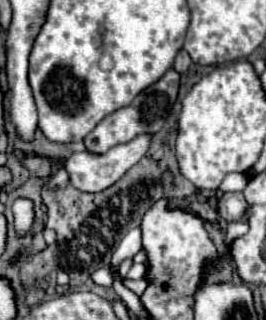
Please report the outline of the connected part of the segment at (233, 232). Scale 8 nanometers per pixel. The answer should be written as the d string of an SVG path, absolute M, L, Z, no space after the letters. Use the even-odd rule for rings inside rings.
M248 220L228 224L228 232L226 232L226 244L230 244L230 242L232 242L234 238L238 238L238 236L244 236L246 232L248 232Z

